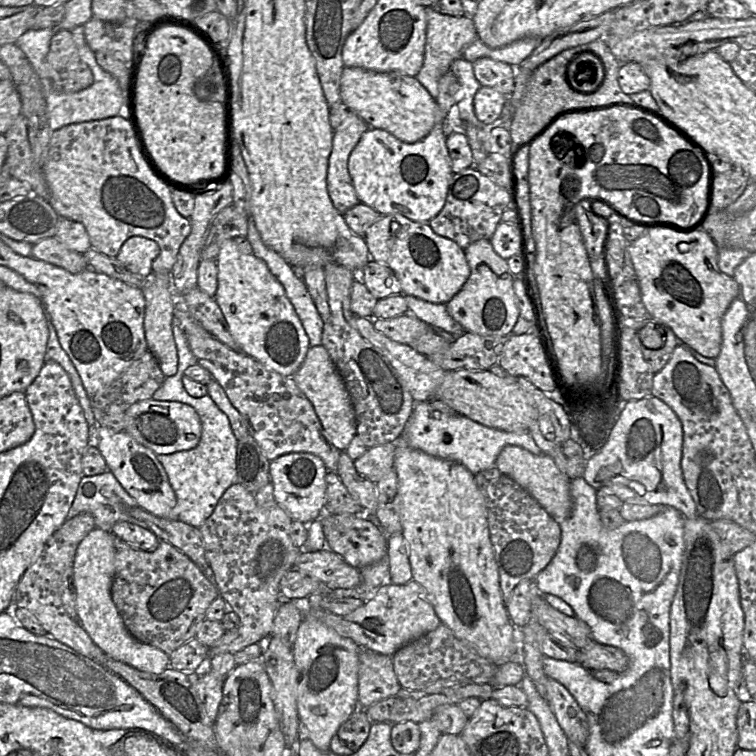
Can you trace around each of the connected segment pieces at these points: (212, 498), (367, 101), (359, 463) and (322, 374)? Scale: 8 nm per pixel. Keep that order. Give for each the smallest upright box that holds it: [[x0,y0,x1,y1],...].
[[153,324,238,528],[340,66,446,143],[353,442,396,483],[292,344,357,451]]

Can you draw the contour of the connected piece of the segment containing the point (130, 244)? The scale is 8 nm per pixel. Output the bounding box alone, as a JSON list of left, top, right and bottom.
[116,236,159,277]

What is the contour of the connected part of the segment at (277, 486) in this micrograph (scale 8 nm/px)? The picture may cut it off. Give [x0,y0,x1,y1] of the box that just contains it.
[270,452,328,526]

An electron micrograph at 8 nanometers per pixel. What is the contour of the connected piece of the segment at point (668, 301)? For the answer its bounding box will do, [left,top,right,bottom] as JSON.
[628,227,739,359]

